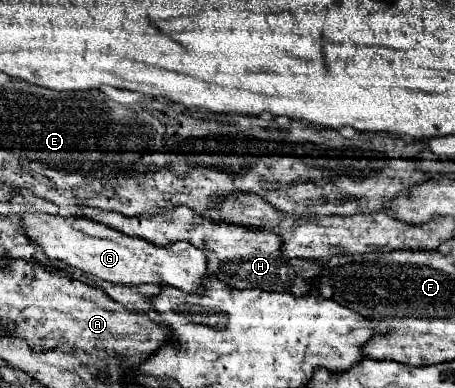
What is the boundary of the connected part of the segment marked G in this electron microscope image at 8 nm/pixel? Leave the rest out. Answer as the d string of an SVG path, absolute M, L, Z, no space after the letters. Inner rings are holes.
M26 213L20 219L22 227L28 231L30 239L50 257L64 261L84 273L90 273L98 279L122 285L170 285L186 293L202 291L202 281L210 275L206 269L204 251L192 247L190 243L172 243L168 247L156 247L144 239L128 237L108 225L90 221L90 219L64 219L58 215L44 213Z

